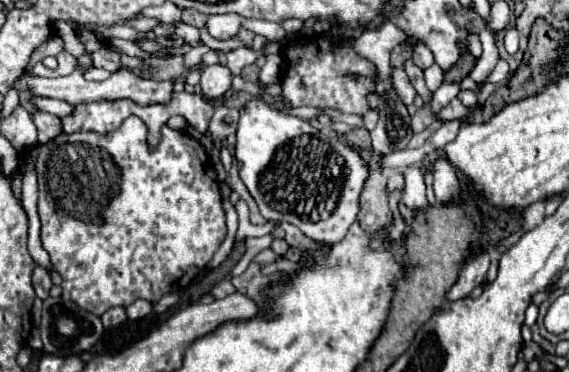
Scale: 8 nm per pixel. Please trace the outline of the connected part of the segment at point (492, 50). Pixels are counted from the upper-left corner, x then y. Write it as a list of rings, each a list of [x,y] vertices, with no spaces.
[[[481,32],[481,44],[483,44],[483,54],[477,60],[477,64],[471,70],[471,74],[469,74],[475,82],[485,82],[485,78],[489,76],[489,72],[495,68],[495,64],[499,60],[495,40],[493,40],[491,32]]]

